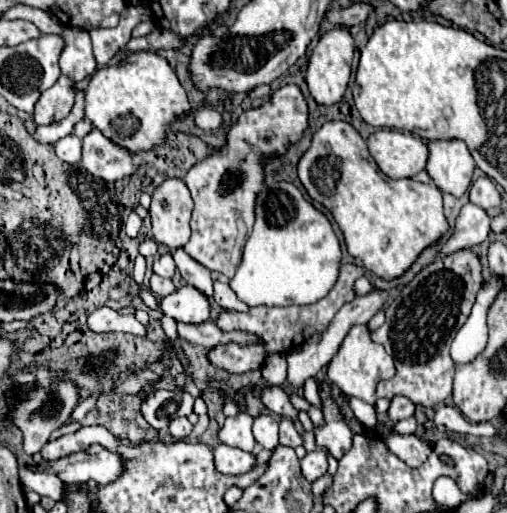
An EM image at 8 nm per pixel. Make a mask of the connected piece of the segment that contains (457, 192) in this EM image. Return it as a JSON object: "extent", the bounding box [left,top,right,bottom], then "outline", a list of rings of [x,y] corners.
{"extent":[426,141,474,197],"outline":[[[430,141],[426,171],[436,187],[454,197],[462,197],[472,181],[474,159],[462,141]]]}

